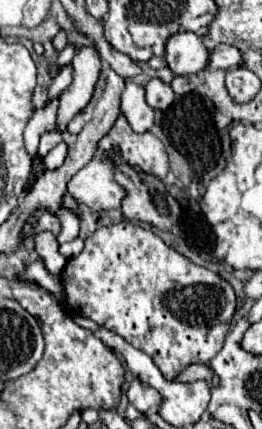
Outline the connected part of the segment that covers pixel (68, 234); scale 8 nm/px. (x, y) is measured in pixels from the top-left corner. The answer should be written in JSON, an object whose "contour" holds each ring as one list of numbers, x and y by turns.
{"contour":[[61,205,61,209,55,215,61,221,61,233,59,233,57,241,59,243,73,241,77,237,77,233,79,233,79,217,75,215,75,211,67,211,67,207]]}

